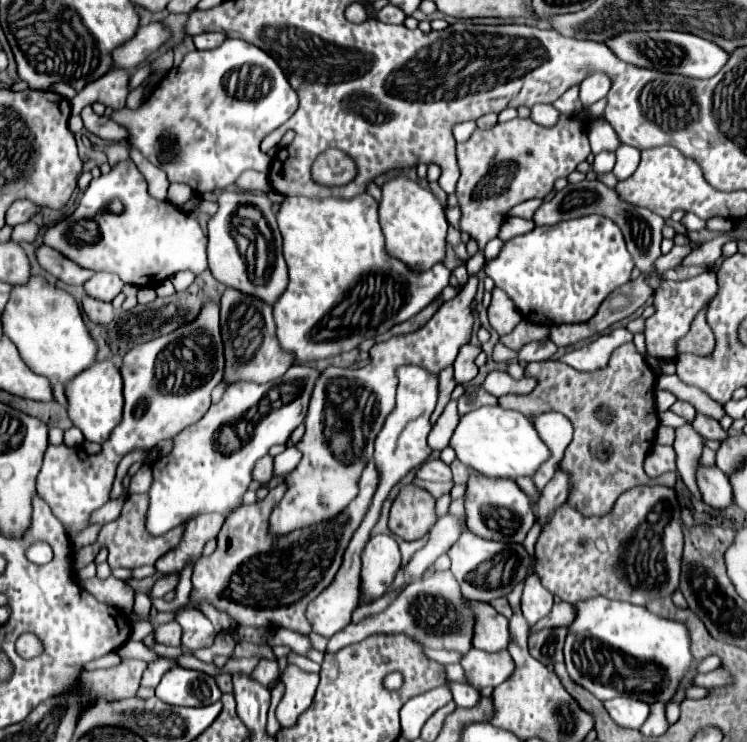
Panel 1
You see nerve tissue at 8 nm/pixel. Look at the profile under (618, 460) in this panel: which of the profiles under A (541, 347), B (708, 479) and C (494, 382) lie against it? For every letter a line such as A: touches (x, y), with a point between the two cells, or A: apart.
A: touches (539, 361)
B: apart
C: touches (523, 394)

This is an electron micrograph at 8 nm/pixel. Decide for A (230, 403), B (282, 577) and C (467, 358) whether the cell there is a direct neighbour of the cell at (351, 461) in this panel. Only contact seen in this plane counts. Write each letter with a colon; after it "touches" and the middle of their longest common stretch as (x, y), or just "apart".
A: touches (309, 395)
B: touches (314, 522)
C: touches (457, 352)

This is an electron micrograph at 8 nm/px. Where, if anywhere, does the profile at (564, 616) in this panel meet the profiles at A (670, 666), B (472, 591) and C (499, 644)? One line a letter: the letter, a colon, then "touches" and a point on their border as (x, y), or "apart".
A: touches (575, 615)
B: apart
C: apart

